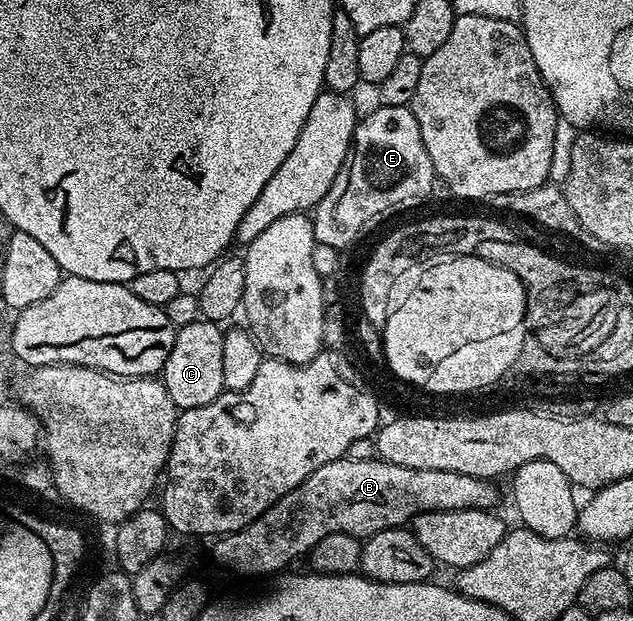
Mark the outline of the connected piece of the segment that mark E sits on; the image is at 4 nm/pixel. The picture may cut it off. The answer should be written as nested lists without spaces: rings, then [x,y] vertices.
[[[381,106],[376,113],[361,118],[356,124],[350,153],[346,169],[334,177],[330,193],[322,197],[311,216],[317,243],[337,249],[350,246],[367,223],[374,222],[391,207],[400,207],[411,199],[430,194],[432,183],[437,182],[411,106]]]

